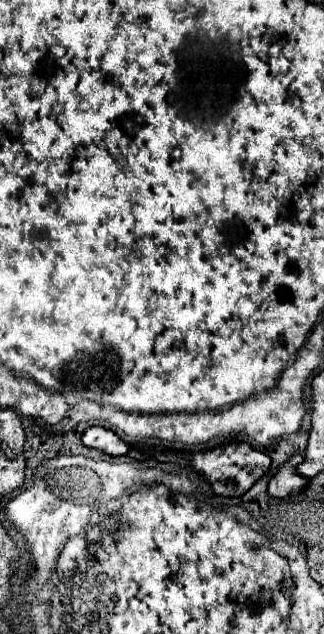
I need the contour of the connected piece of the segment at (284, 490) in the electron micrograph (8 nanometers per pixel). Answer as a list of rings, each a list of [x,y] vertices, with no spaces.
[[[294,455],[284,465],[280,465],[280,469],[276,471],[276,475],[268,483],[268,493],[272,497],[288,497],[288,495],[294,495],[300,489],[304,489],[304,485],[308,483],[308,479],[304,479],[304,477],[300,477],[296,473],[296,465],[302,459],[304,459],[302,455]]]

